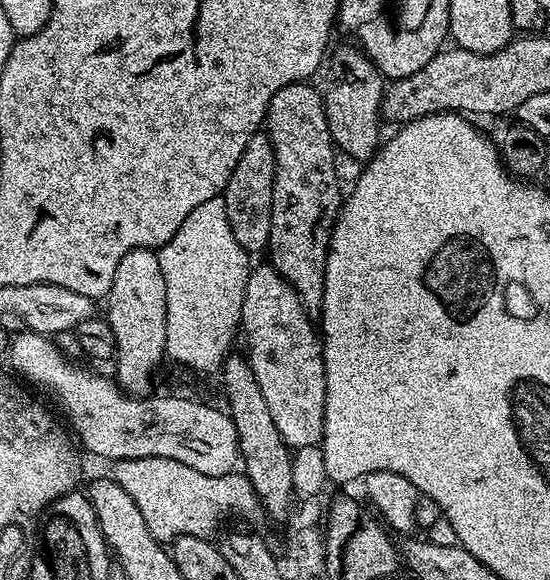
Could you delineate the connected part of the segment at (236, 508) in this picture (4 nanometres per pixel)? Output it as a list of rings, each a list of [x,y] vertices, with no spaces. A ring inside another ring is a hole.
[[[160,457],[115,460],[112,468],[114,468],[112,479],[120,486],[124,486],[124,490],[132,497],[132,502],[136,502],[140,515],[144,517],[144,526],[148,526],[152,538],[156,538],[159,542],[170,542],[180,536],[210,538],[215,535],[213,532],[217,530],[225,512],[230,516],[254,516],[260,512],[258,495],[252,482],[238,470],[233,470],[224,477],[205,477],[182,462]]]

